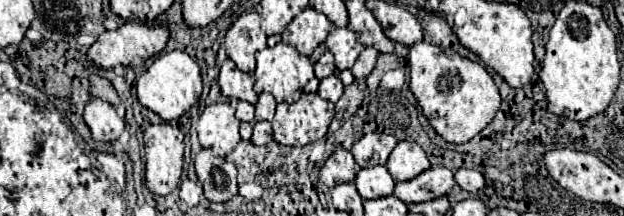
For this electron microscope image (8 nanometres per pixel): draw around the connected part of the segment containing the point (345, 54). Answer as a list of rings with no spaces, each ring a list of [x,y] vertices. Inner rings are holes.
[[[333,29],[327,37],[327,47],[335,57],[335,67],[337,69],[351,69],[355,59],[359,57],[359,53],[365,49],[363,43],[357,41],[359,35],[355,35],[355,31],[351,29]]]

